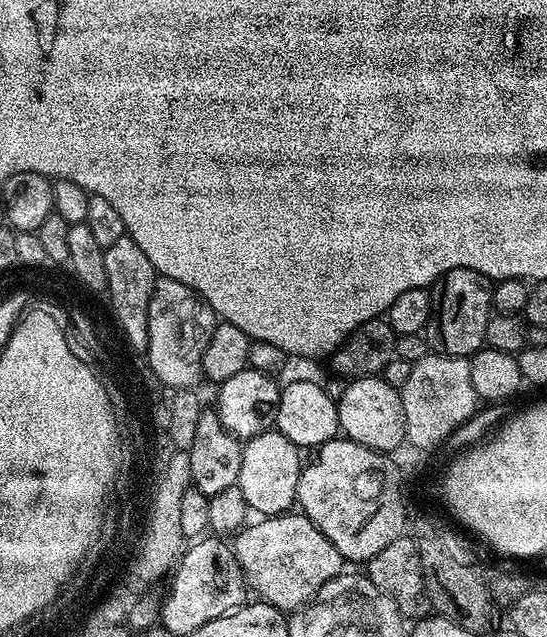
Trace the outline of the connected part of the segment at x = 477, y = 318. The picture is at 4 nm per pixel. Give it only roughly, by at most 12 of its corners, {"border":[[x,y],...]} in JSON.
{"border":[[453,269],[435,280],[428,348],[482,351],[493,314],[488,279]]}

